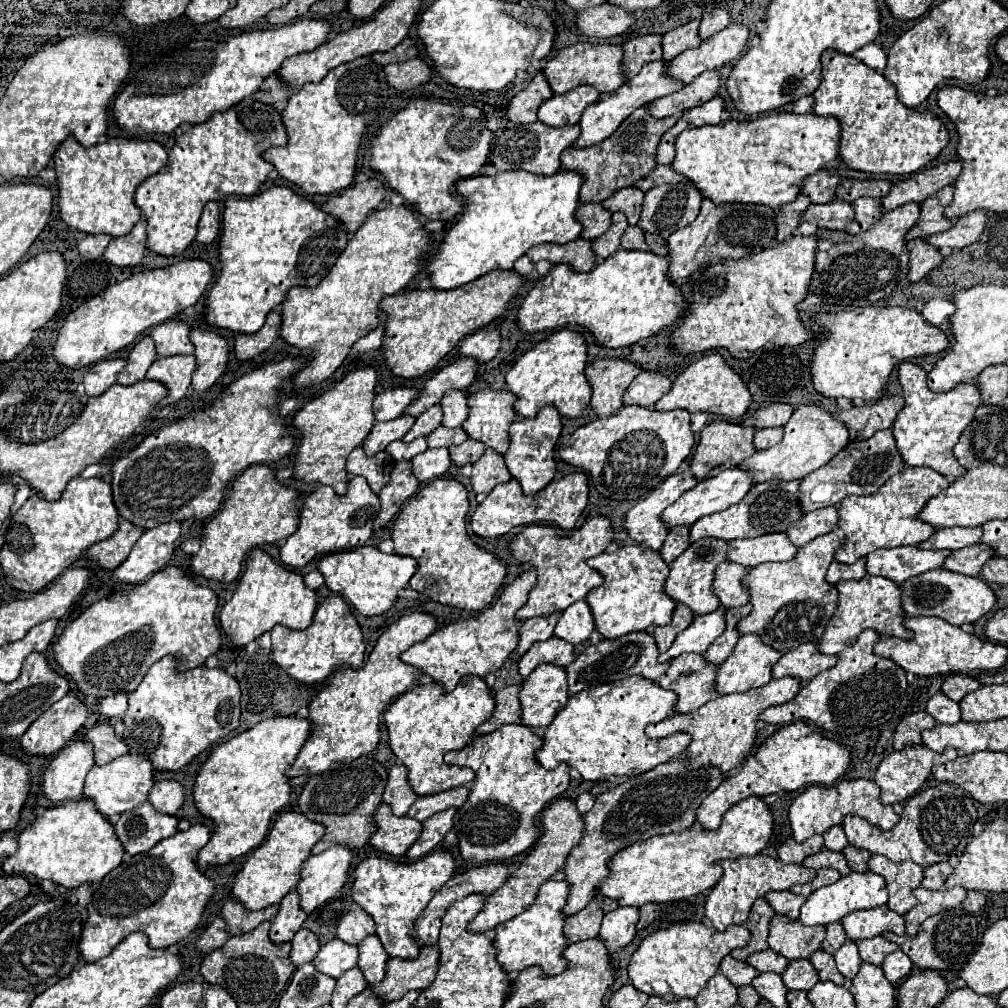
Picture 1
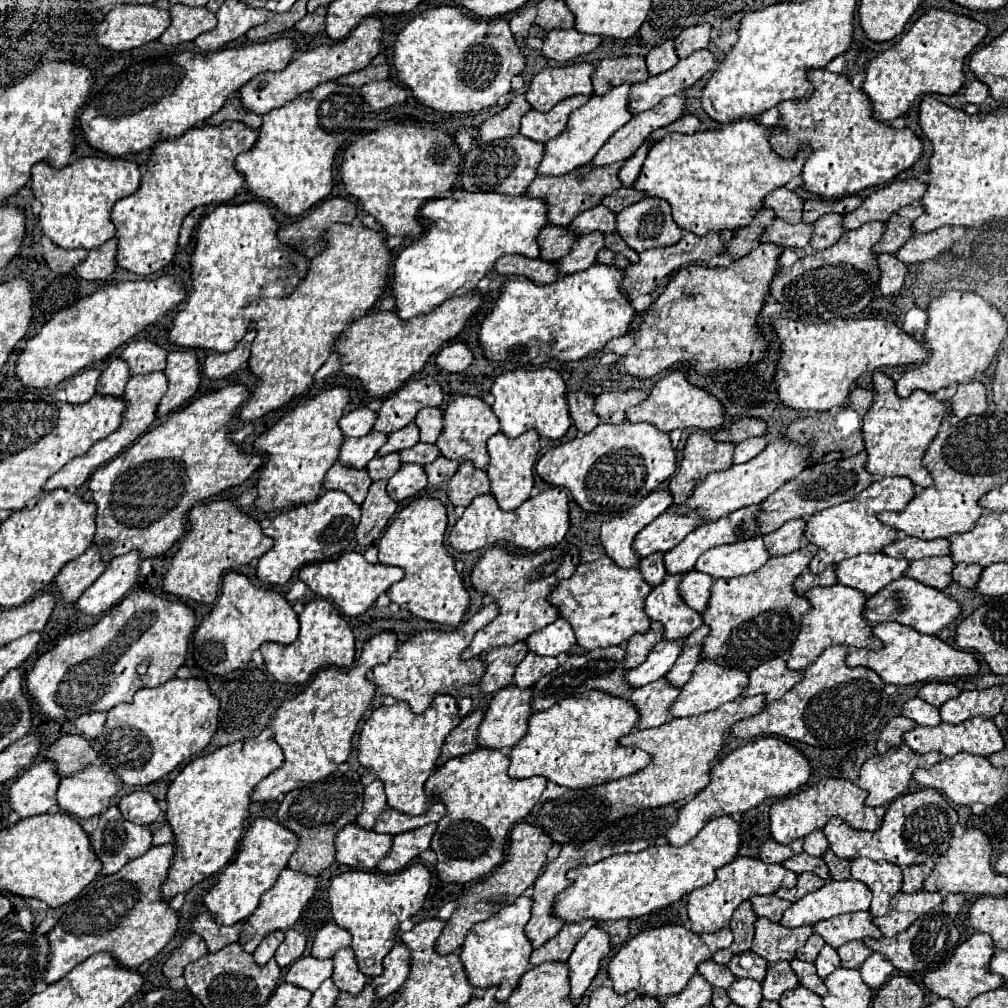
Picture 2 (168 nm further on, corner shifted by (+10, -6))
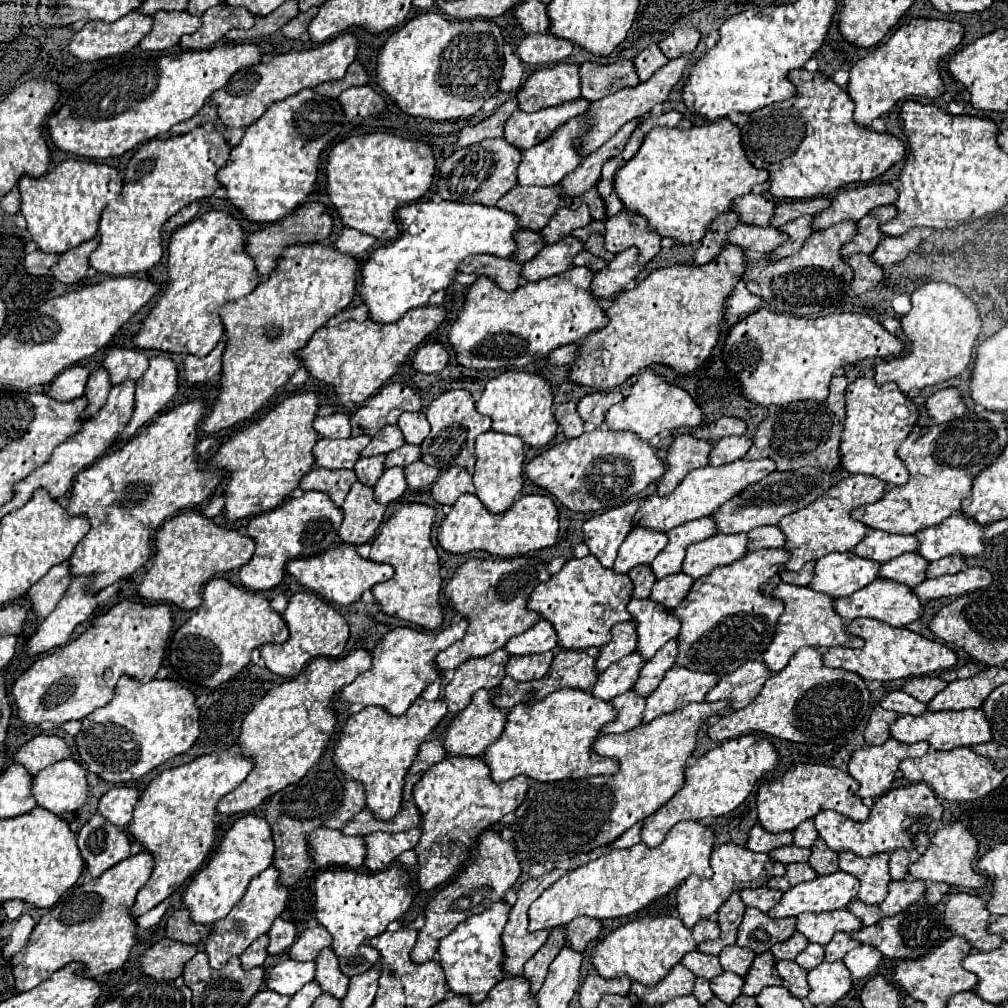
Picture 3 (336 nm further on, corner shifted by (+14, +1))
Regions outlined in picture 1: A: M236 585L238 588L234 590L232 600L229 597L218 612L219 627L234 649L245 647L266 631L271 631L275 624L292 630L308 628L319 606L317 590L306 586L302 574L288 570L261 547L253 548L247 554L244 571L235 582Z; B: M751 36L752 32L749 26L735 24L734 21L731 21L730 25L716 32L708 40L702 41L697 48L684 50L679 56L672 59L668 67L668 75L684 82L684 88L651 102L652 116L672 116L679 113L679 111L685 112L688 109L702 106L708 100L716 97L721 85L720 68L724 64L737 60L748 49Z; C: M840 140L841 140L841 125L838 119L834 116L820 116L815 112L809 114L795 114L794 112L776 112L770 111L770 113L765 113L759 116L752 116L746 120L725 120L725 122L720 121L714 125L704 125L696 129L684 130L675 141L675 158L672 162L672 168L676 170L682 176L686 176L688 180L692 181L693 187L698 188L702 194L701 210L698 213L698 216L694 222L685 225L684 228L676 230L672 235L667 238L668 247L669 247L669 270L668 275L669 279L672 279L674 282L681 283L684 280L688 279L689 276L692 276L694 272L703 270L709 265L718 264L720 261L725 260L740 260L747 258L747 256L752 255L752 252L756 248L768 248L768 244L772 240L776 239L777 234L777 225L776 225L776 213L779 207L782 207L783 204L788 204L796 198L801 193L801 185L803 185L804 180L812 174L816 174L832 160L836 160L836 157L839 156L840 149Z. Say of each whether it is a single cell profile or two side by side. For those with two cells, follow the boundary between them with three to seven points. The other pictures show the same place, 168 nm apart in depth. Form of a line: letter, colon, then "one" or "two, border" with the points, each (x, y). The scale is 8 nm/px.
A: one
B: two, border (719, 69), (705, 69), (691, 82), (685, 84)
C: two, border (703, 197), (708, 197), (717, 204), (726, 202), (764, 203), (776, 209)

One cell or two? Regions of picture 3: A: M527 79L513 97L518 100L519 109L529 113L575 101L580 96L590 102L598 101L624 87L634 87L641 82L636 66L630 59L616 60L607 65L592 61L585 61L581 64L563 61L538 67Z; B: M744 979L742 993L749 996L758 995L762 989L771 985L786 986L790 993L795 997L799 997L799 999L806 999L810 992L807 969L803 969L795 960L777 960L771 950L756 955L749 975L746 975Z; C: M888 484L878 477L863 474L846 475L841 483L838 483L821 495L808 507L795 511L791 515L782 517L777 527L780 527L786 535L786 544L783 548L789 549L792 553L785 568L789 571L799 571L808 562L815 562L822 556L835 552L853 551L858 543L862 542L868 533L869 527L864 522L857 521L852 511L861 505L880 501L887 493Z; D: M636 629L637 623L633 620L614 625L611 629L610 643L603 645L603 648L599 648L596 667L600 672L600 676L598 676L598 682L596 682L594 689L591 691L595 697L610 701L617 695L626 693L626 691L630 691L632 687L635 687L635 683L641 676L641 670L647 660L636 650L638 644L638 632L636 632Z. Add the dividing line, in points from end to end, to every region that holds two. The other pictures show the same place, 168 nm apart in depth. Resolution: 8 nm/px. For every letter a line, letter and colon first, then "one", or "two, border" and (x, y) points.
A: two, border (580, 64), (578, 74), (581, 95)
B: two, border (777, 960), (775, 967), (784, 980), (783, 985)
C: one
D: two, border (635, 650), (616, 662), (611, 663), (600, 672)

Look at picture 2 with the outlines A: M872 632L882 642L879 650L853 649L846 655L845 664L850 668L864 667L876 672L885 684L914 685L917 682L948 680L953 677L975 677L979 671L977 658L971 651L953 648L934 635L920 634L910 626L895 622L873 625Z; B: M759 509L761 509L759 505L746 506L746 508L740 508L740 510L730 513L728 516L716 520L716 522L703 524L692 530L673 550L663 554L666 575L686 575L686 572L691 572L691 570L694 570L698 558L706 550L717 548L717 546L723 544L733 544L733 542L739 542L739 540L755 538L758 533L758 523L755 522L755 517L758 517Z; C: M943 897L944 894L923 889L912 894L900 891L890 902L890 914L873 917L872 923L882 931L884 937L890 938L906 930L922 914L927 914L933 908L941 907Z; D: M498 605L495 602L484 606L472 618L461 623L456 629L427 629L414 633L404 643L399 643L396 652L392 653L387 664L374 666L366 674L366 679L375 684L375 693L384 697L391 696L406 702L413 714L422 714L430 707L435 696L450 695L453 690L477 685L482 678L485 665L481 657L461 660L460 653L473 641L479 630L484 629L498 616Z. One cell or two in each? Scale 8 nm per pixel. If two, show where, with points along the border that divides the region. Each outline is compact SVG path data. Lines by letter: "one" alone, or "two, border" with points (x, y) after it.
A: one
B: one
C: one
D: one

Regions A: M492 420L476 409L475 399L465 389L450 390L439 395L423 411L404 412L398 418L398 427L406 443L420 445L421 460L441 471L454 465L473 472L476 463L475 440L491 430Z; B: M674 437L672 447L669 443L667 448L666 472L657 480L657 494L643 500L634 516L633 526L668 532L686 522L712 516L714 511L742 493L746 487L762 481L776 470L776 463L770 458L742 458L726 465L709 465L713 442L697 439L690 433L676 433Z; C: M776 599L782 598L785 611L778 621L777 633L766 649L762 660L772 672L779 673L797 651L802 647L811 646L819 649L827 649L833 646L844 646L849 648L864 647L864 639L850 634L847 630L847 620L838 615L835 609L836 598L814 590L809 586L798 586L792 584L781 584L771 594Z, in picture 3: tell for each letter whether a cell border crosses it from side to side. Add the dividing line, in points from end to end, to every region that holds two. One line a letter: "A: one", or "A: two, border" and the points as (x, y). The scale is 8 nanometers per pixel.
A: two, border (424, 411), (430, 429), (420, 445)
B: two, border (708, 465), (694, 468), (665, 496), (656, 494)
C: one

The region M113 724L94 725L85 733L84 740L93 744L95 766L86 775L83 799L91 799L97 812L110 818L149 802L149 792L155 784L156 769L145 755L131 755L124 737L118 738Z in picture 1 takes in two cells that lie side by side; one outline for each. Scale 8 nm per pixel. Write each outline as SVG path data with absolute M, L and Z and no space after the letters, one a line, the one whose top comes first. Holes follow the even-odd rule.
M113 724L94 725L85 733L84 740L93 744L95 765L103 766L111 760L130 753L130 747L125 744L124 737L118 738Z
M130 753L119 756L103 766L95 765L86 775L83 799L93 800L97 812L106 818L121 815L149 802L148 795L155 784L156 771L148 757Z

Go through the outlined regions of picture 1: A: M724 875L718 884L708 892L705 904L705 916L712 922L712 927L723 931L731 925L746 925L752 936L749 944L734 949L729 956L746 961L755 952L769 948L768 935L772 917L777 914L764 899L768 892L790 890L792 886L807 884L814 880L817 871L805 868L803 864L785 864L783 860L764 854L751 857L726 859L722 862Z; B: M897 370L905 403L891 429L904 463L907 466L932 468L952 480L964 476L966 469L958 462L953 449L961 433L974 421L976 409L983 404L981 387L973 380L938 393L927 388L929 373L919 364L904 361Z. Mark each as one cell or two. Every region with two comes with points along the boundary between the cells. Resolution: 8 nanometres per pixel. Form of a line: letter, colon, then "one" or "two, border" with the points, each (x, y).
A: two, border (762, 897), (759, 897), (751, 905), (747, 919), (744, 922), (745, 924)
B: one

